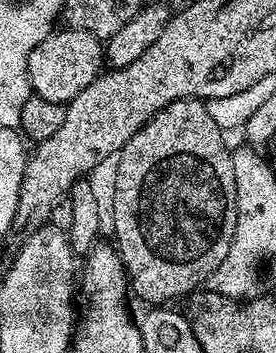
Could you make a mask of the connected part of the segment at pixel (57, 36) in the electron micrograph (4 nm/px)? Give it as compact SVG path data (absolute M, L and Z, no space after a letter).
M56 29L33 52L29 52L29 80L34 97L62 102L73 101L77 92L85 92L105 66L105 46L89 32Z

